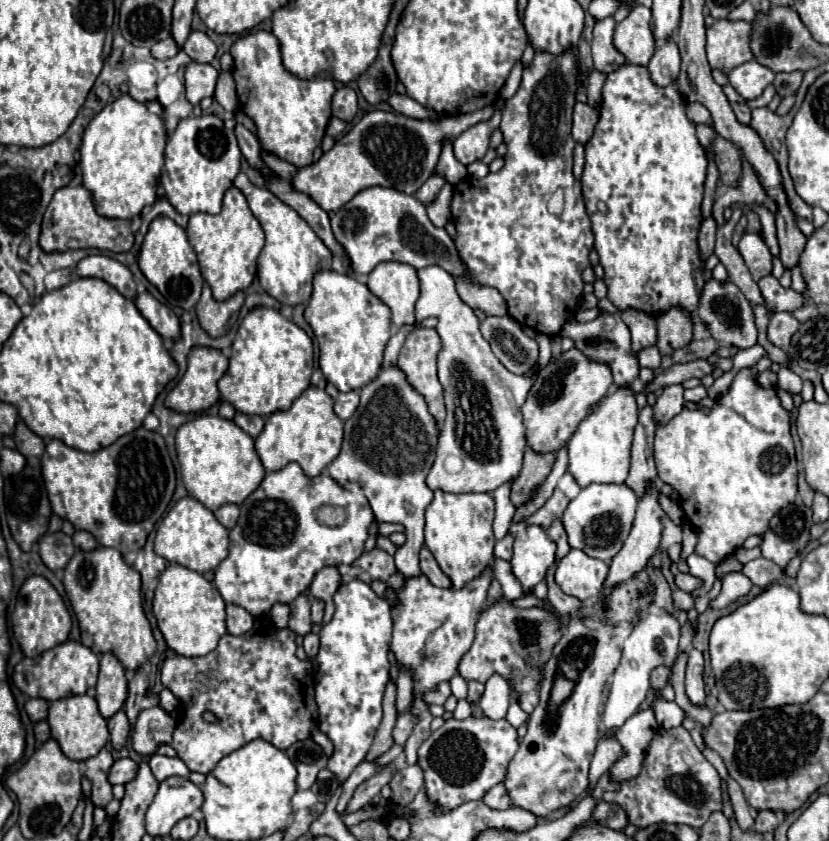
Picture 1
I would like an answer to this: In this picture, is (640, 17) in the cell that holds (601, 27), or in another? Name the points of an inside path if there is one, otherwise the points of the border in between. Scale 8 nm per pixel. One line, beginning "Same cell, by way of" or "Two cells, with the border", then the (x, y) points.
Two cells, with the border (617, 24), (614, 31), (613, 42), (616, 46), (616, 49), (618, 49), (618, 51), (620, 51), (620, 53), (624, 55), (627, 62)

